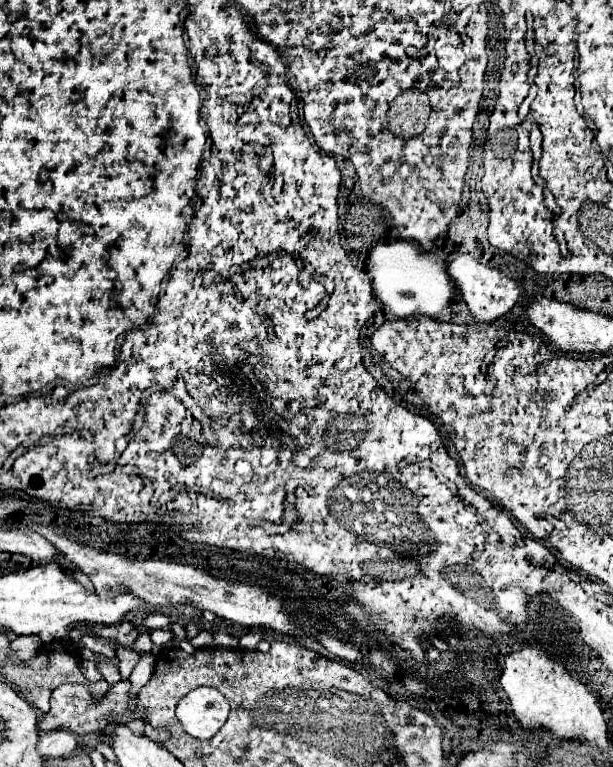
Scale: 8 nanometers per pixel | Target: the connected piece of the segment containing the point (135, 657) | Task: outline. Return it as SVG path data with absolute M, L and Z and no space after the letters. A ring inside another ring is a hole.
M118 649L118 651L116 651L116 657L118 657L120 675L122 675L122 677L130 677L132 669L134 669L136 663L140 661L140 655L138 655L136 651L130 651L130 649Z

